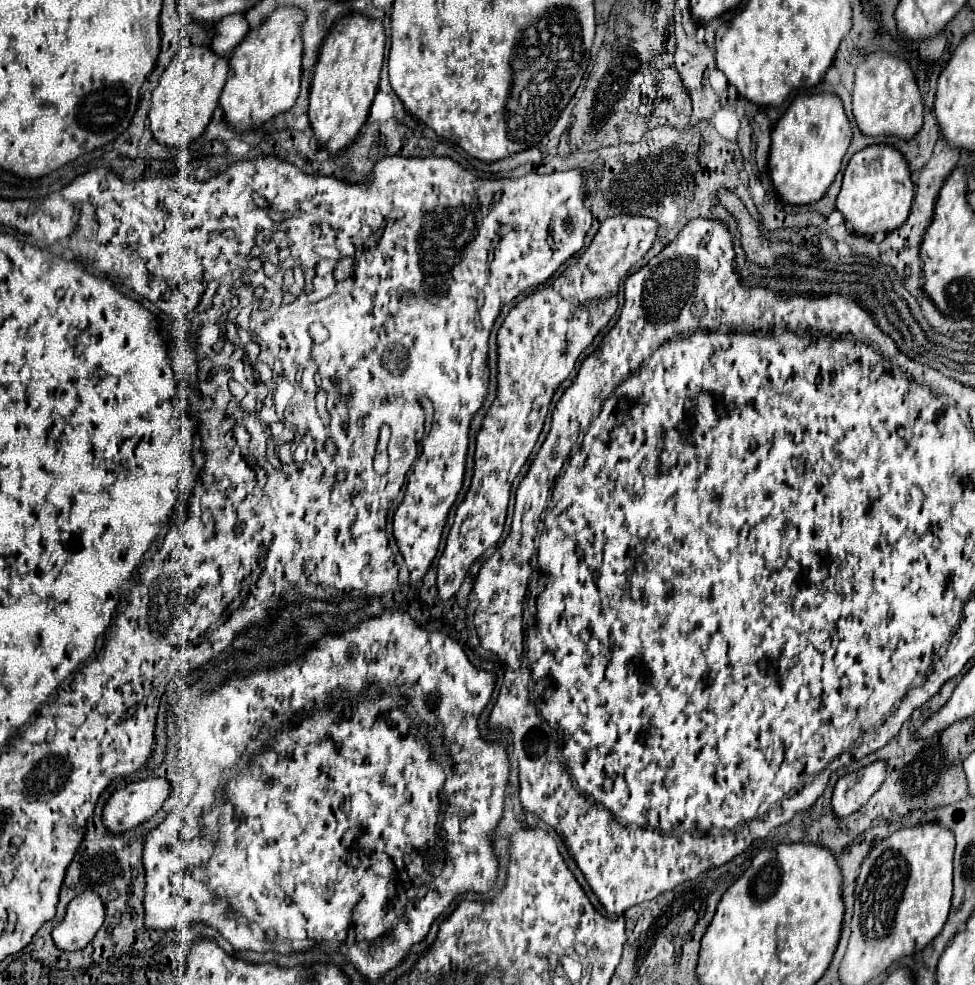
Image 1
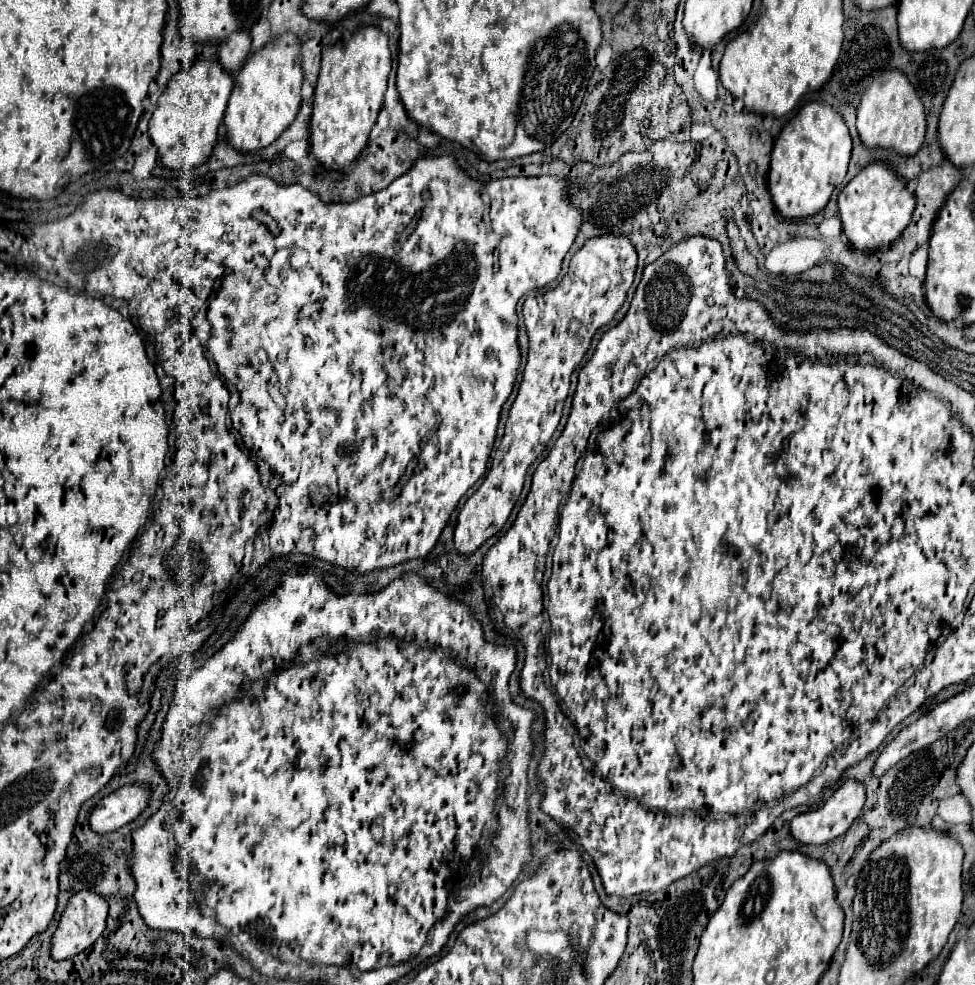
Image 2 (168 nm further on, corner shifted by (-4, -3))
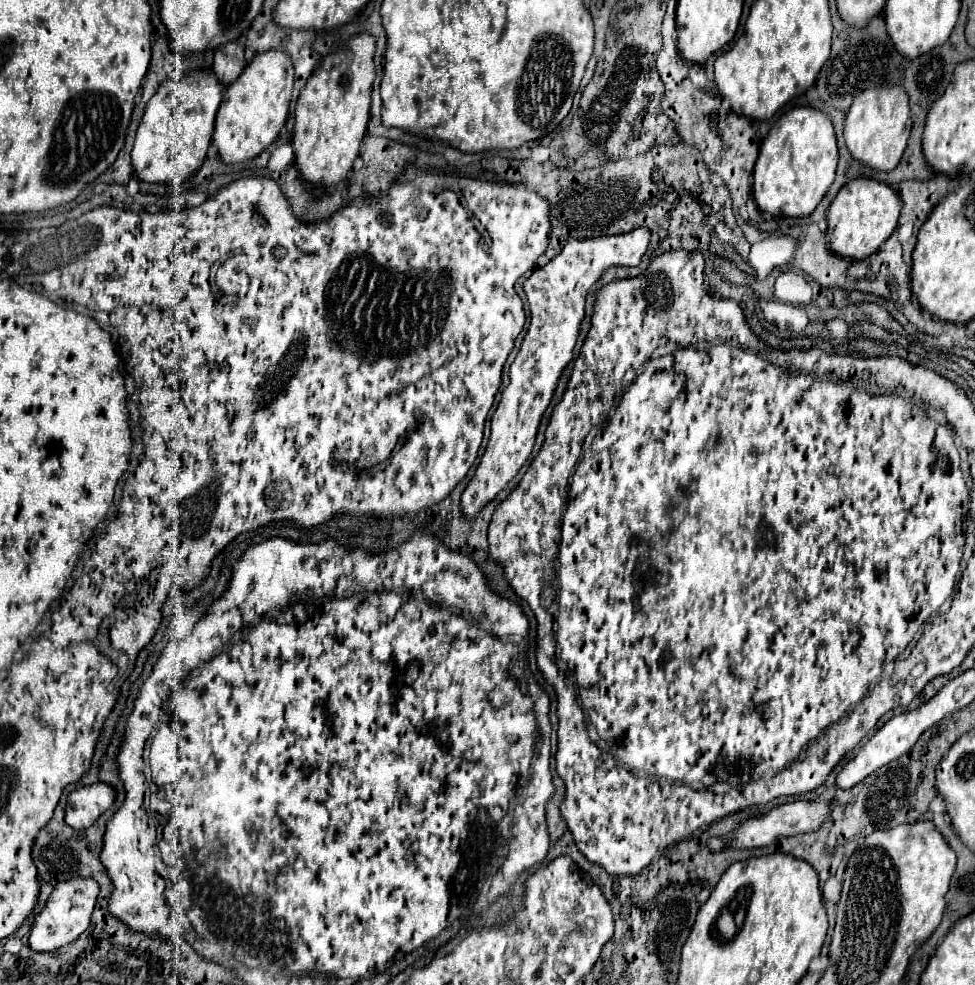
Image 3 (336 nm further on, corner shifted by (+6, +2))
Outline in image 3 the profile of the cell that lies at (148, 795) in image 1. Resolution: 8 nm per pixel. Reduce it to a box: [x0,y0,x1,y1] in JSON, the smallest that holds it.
[65,783,117,829]

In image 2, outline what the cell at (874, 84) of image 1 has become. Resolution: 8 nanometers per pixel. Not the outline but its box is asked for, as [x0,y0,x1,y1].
[857,72,925,156]

